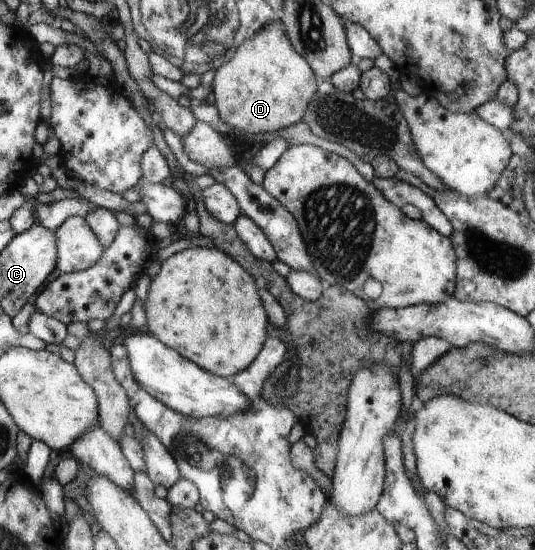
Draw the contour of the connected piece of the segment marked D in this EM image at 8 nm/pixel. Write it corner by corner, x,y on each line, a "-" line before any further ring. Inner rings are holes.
276,19
247,38
237,48
232,59
216,69
210,101
218,109
220,119
238,132
250,135
278,133
281,129
303,121
312,97
321,88
322,83
312,71
310,64
292,47
284,31
284,24
280,19

